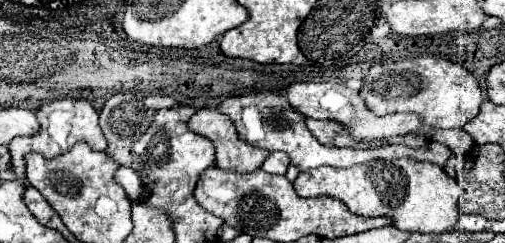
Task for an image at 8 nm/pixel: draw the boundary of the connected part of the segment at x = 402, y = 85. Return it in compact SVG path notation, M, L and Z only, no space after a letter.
M433 55L373 65L365 77L361 97L375 115L411 111L435 127L463 127L479 113L483 99L477 79L465 67Z

